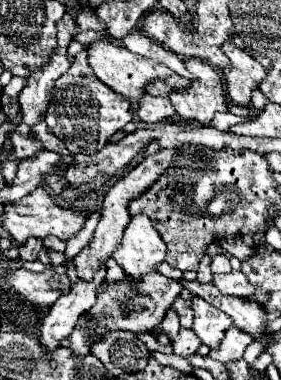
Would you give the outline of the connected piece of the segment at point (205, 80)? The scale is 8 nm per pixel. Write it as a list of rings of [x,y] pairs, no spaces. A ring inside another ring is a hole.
[[[184,59],[184,65],[196,79],[192,79],[188,89],[172,91],[168,99],[182,119],[196,119],[208,125],[214,113],[228,109],[222,79],[214,67],[200,59]]]

